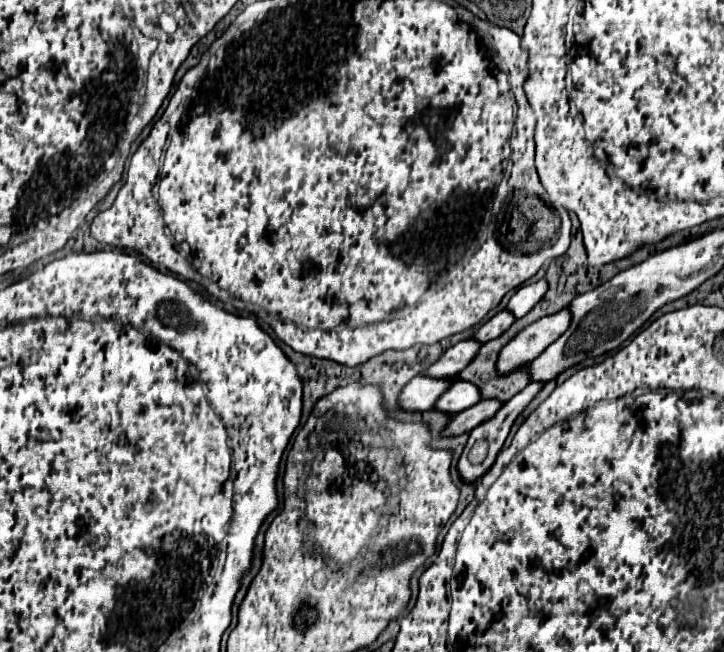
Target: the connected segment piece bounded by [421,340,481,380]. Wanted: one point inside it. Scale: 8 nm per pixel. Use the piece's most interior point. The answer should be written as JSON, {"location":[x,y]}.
{"location":[458,356]}

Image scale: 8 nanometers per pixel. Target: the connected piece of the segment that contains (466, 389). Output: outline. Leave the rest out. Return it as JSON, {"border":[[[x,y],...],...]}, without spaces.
{"border":[[[455,380],[435,402],[433,410],[443,414],[457,414],[477,402],[477,388],[473,388],[473,384],[465,384],[463,380]]]}

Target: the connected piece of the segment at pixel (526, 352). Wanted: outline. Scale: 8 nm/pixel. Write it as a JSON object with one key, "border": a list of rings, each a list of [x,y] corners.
{"border":[[[569,310],[545,316],[529,326],[525,326],[499,354],[497,374],[507,376],[519,370],[523,364],[537,358],[549,344],[553,344],[569,326]]]}

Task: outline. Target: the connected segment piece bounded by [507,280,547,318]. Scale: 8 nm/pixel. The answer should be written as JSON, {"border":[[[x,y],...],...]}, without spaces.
{"border":[[[537,280],[537,282],[531,282],[531,284],[521,286],[521,288],[511,296],[511,300],[509,300],[509,304],[507,304],[507,310],[509,310],[513,316],[523,318],[523,316],[541,300],[541,296],[545,294],[545,288],[547,288],[545,280]]]}

